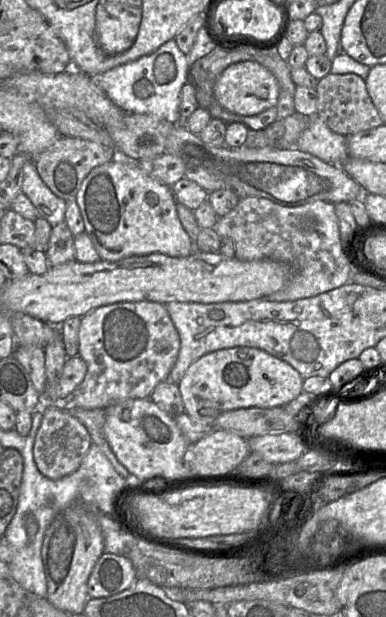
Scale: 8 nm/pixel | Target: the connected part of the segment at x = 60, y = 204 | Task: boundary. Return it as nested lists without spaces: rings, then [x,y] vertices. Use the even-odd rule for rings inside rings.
[[[34,161],[27,162],[23,167],[21,191],[35,206],[39,217],[45,219],[52,228],[65,220],[67,202],[46,186]]]

